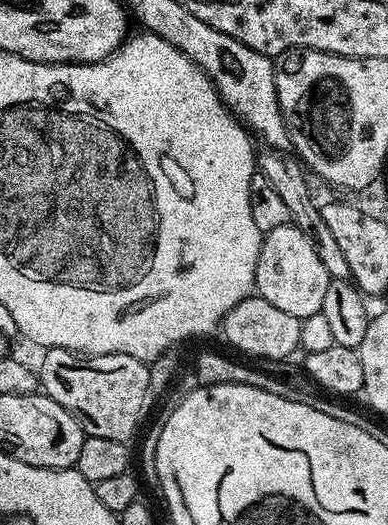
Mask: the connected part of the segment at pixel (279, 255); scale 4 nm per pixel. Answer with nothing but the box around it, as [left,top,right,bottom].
[255,222,329,320]

